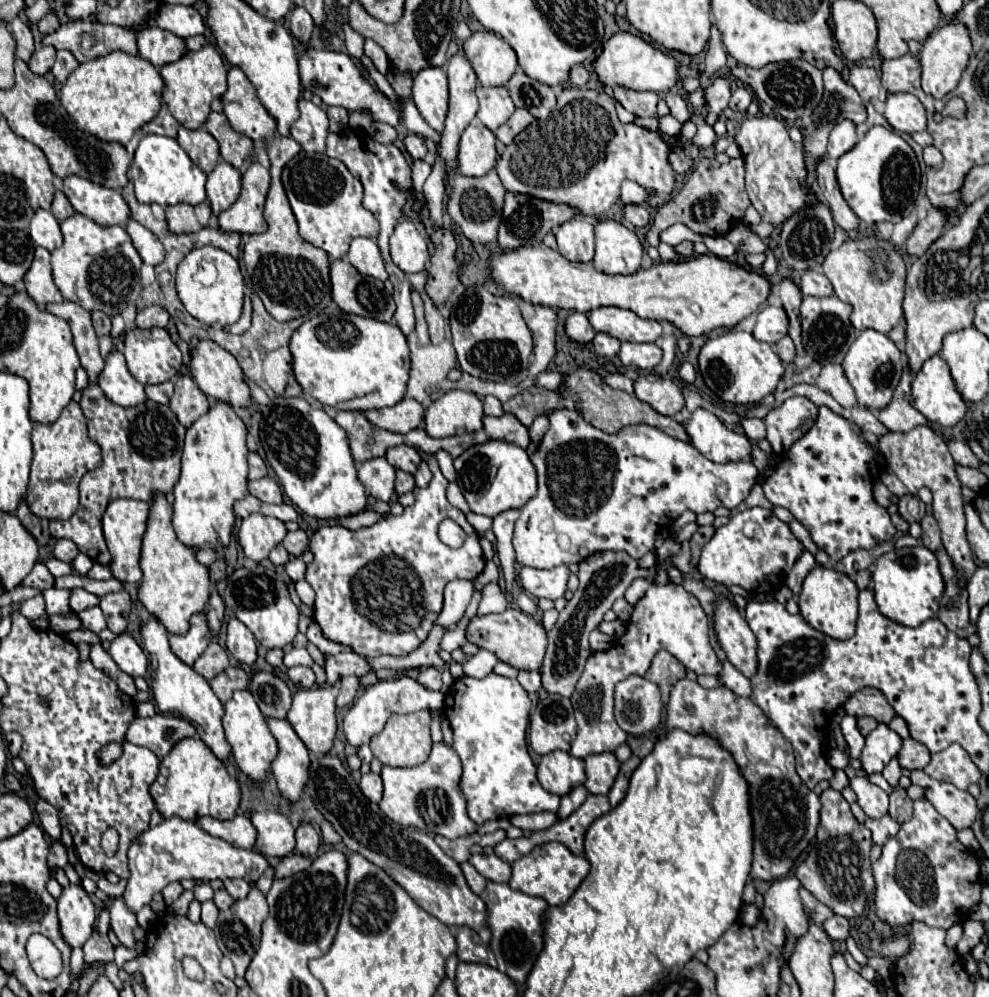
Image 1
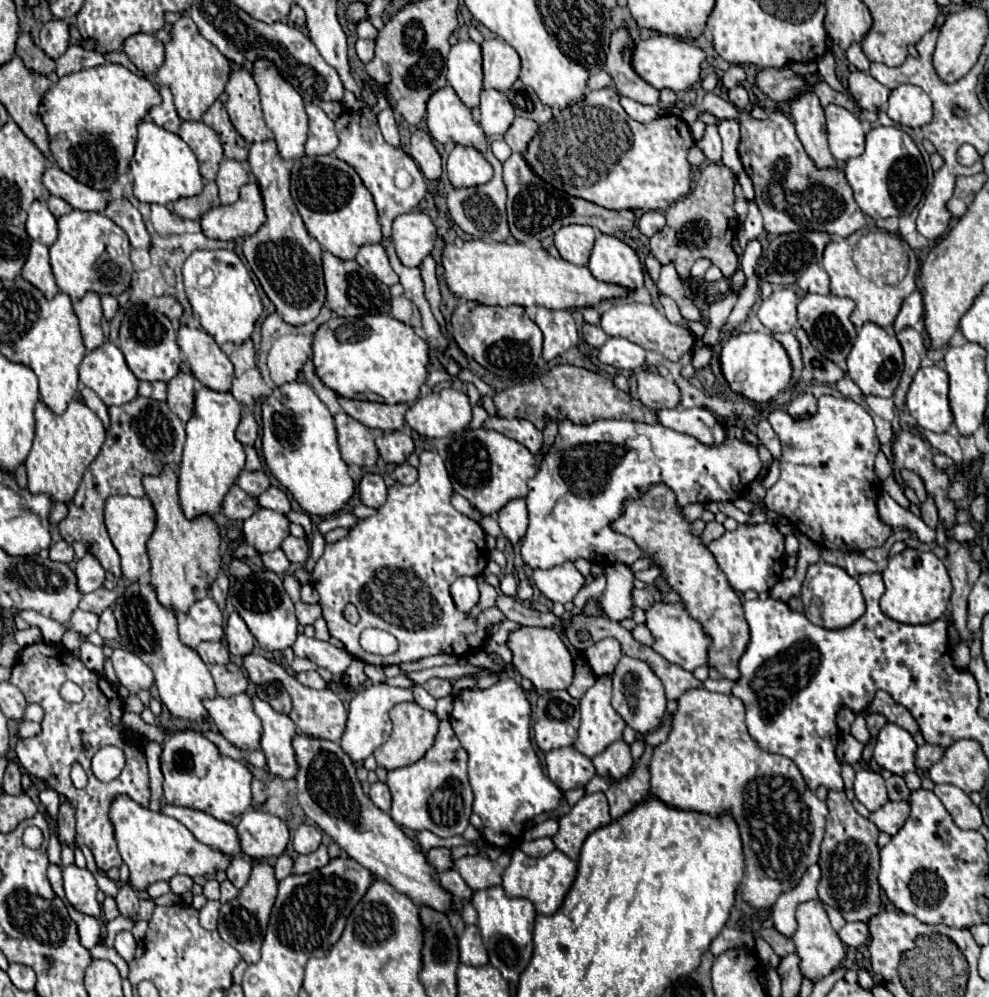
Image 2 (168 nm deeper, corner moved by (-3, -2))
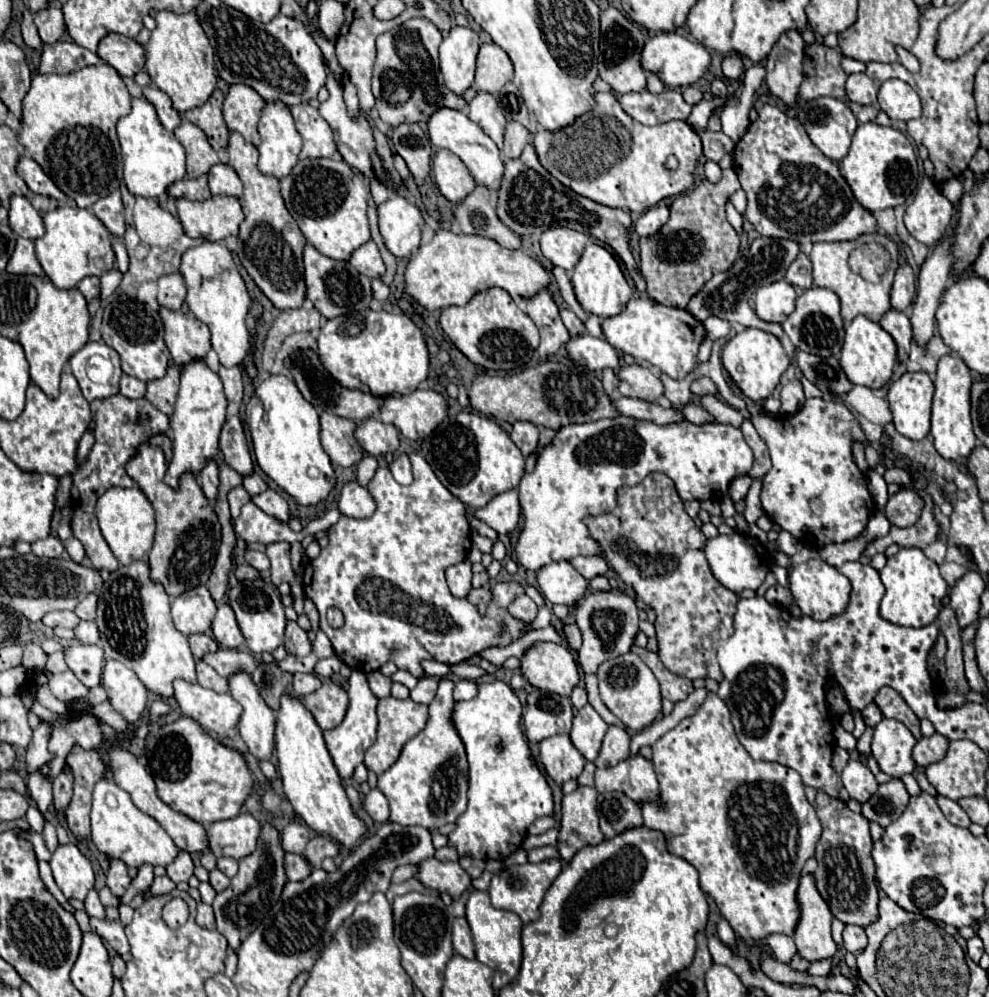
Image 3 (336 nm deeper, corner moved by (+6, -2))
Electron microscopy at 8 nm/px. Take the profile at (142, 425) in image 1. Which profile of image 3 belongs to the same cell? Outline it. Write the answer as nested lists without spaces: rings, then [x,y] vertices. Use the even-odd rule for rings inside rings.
[[[115,394],[103,400],[91,402],[91,412],[95,420],[95,444],[89,450],[85,462],[79,464],[79,470],[73,474],[73,488],[71,488],[71,530],[73,536],[83,544],[87,558],[91,560],[95,570],[107,570],[115,572],[119,568],[117,558],[113,556],[111,548],[107,546],[95,518],[95,502],[101,494],[105,494],[109,488],[133,488],[135,482],[127,476],[125,464],[139,454],[139,446],[153,438],[155,434],[167,434],[169,432],[169,416],[159,412],[151,402],[145,398],[131,400],[123,394]]]

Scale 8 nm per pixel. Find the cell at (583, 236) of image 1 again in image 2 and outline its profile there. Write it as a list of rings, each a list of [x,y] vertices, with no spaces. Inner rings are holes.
[[[564,226],[554,234],[554,246],[558,248],[560,256],[576,266],[586,266],[592,246],[594,246],[596,232],[590,226]]]

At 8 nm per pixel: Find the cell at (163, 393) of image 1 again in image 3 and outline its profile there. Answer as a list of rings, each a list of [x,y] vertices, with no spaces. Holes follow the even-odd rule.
[[[127,374],[121,376],[121,390],[119,390],[123,396],[127,398],[145,398],[145,392],[147,392],[147,384],[137,380],[137,378],[131,378]]]

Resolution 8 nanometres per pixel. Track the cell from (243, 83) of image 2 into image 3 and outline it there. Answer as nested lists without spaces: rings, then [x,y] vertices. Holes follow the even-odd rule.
[[[235,84],[229,86],[229,92],[223,102],[223,118],[231,132],[241,134],[247,142],[259,144],[257,120],[263,108],[263,98],[251,90],[251,86]]]

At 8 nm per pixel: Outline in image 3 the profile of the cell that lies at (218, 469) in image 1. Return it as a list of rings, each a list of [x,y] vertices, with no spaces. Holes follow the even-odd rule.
[[[201,360],[191,362],[183,366],[181,372],[181,388],[175,404],[175,412],[171,416],[171,440],[173,440],[173,458],[169,464],[169,470],[165,474],[165,482],[173,486],[173,490],[179,488],[179,480],[183,474],[199,474],[207,460],[215,460],[219,454],[219,432],[225,422],[225,410],[227,410],[227,398],[223,394],[223,384],[215,372],[209,370],[209,366]]]

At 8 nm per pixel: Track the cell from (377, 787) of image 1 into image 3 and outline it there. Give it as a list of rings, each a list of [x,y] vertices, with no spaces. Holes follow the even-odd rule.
[[[373,788],[365,798],[363,798],[363,808],[375,822],[387,822],[389,820],[389,804],[387,798],[379,788]]]

